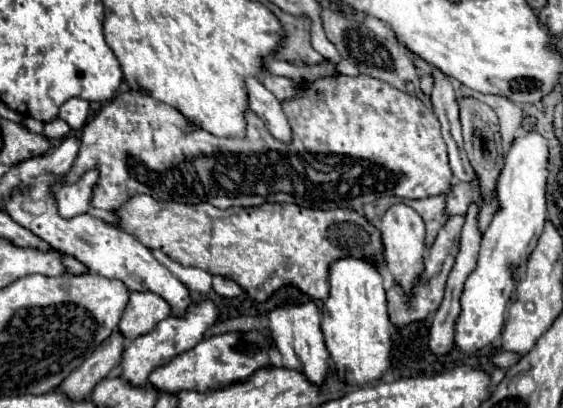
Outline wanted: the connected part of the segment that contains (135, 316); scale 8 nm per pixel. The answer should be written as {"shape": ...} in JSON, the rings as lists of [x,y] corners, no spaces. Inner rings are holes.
{"shape":[[[132,291],[118,327],[126,339],[136,339],[138,335],[152,331],[152,327],[170,313],[172,307],[160,299],[160,295],[148,291]]]}

